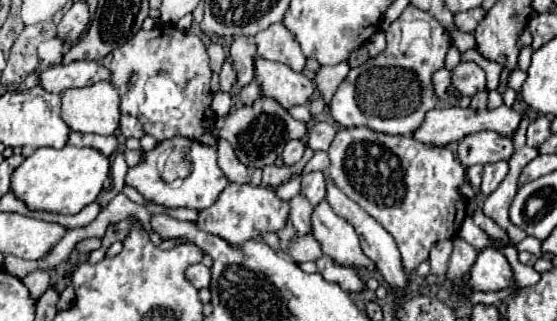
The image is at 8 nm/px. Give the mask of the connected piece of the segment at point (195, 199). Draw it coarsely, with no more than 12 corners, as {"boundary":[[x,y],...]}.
{"boundary":[[192,140],[192,172],[166,184],[162,142],[128,168],[126,184],[168,208],[210,208],[228,184],[216,148]]}

